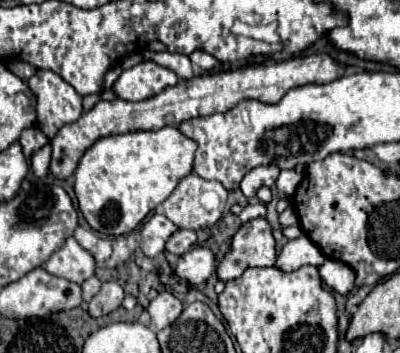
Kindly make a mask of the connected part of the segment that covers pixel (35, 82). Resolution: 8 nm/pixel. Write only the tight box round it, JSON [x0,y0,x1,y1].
[27,70,83,140]

